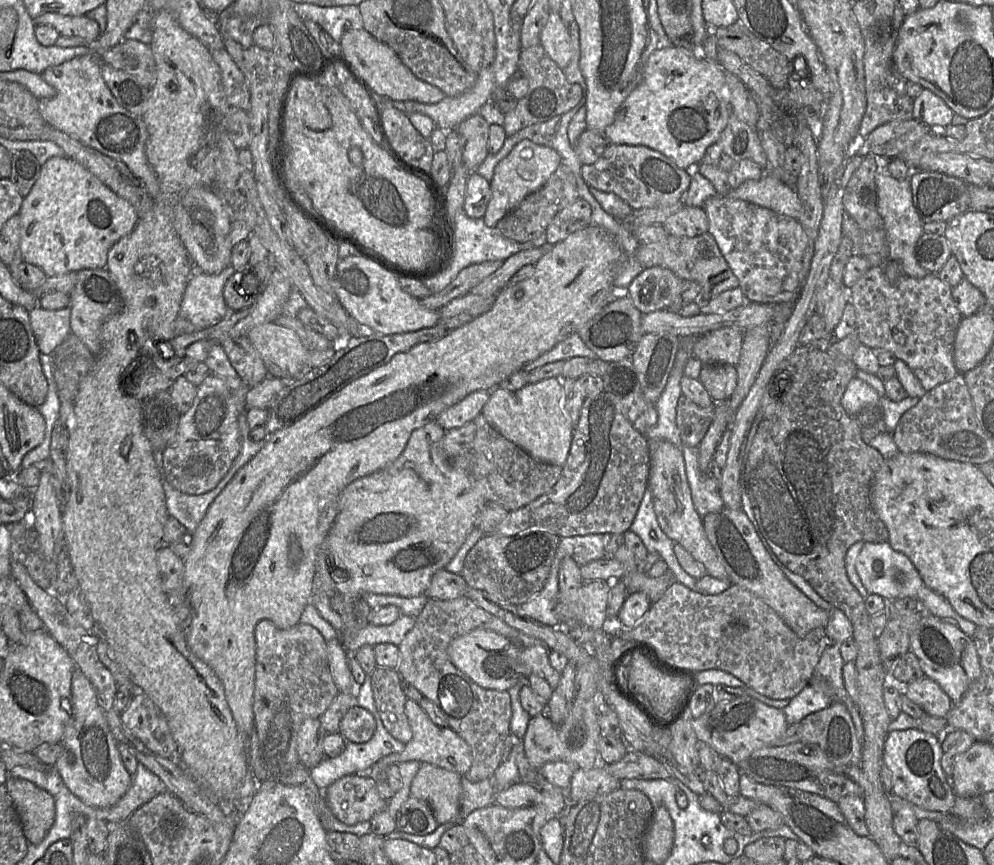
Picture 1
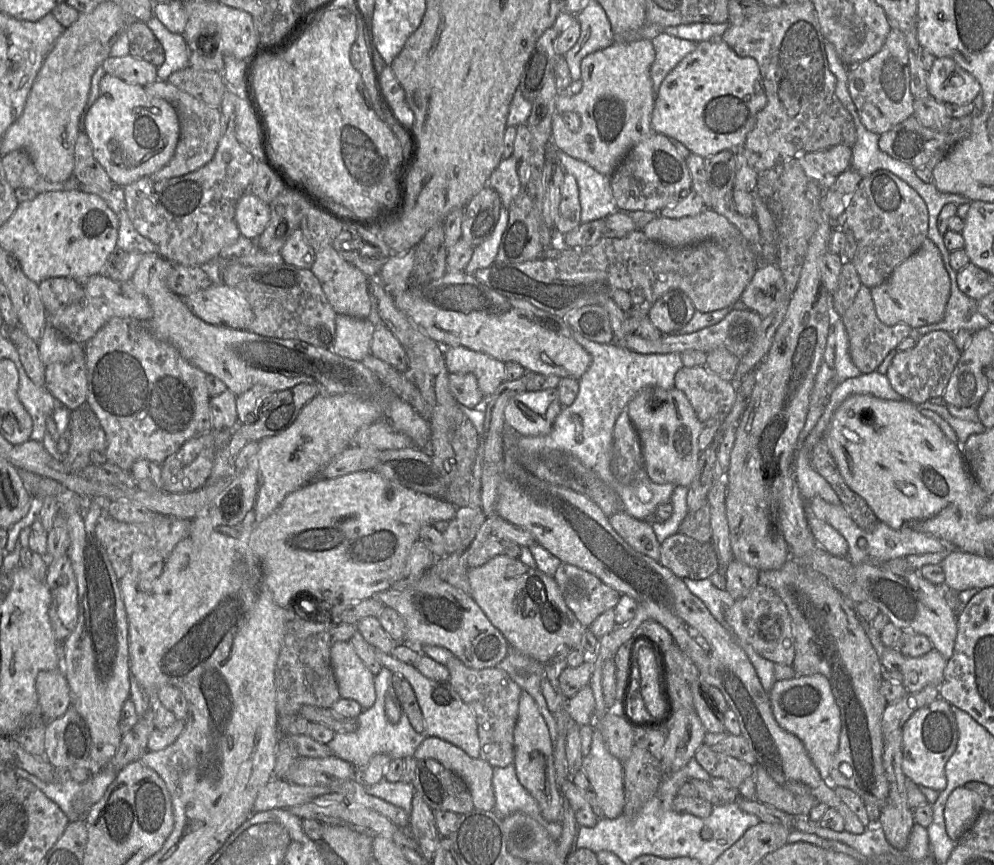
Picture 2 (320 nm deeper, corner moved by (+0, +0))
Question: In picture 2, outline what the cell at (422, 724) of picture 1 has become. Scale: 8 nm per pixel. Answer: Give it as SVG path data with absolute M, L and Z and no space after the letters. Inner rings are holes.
M373 648L373 653L382 667L405 678L411 684L424 718L424 733L427 737L440 738L461 748L471 758L480 758L478 724L474 711L461 699L449 681L431 680L422 675L415 666L401 662L391 654L386 654L379 649Z

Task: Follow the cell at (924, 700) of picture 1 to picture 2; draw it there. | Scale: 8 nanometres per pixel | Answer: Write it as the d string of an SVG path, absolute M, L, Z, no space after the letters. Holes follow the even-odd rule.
M936 649L921 657L905 657L901 668L902 684L908 692L918 692L927 686L940 686L947 661Z

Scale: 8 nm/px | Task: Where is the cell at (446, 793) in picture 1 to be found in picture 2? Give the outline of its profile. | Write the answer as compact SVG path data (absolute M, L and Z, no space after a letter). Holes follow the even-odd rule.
M427 737L413 757L420 761L434 759L456 773L467 785L474 808L494 811L495 794L492 784L494 768L481 758L471 758L454 744L436 737Z

